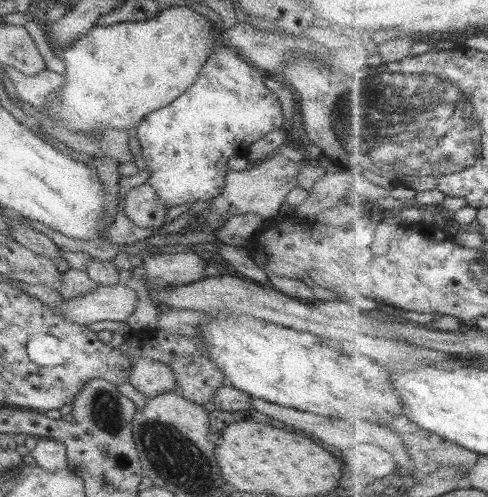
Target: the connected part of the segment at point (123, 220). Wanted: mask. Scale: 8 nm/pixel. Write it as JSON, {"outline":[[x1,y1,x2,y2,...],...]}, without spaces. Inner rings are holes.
{"outline":[[122,200,117,207,115,221,108,228,108,239,112,243,121,245,134,245,141,240,155,234,151,228,136,226,125,214,125,200]]}

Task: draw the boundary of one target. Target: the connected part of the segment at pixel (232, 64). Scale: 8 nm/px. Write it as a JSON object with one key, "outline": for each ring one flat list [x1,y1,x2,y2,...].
{"outline":[[216,46,202,67,199,77,168,106,147,114,132,131,141,144,146,169,151,175,147,183,156,189,158,199,166,207,176,207,197,201,211,201,223,191,230,156,245,156,249,146,268,132,285,128,286,117,278,95,264,83,268,75,248,64,226,47]]}

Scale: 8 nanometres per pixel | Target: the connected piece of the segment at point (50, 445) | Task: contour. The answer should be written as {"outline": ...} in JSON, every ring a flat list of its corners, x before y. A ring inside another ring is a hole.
{"outline":[[37,438,29,457,34,460,34,466,50,473,68,468,67,446,52,438]]}

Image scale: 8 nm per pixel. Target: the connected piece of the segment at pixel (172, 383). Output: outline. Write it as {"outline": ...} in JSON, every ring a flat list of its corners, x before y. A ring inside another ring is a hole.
{"outline":[[145,356,133,364,129,382,147,399,156,398,164,393,178,392,179,388,170,365]]}

